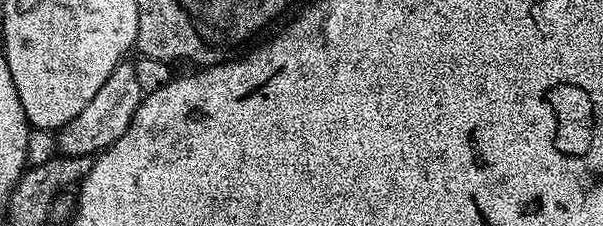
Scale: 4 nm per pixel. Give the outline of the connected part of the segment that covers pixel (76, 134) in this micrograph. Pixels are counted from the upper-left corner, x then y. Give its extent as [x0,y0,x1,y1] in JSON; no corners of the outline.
[56,62,142,157]

